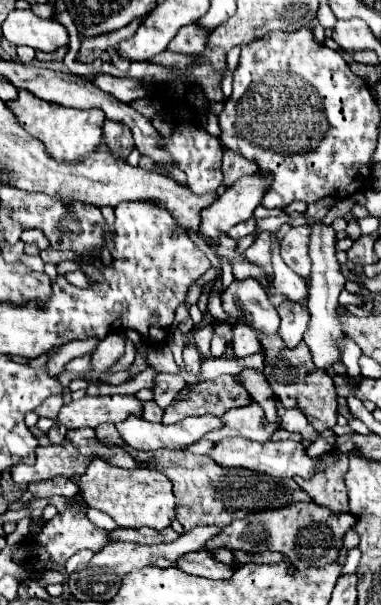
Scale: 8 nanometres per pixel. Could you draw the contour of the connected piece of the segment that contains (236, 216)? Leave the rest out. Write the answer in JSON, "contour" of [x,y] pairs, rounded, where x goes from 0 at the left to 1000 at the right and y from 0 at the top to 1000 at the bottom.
{"contour":[[[680,288],[622,298],[554,340],[533,344],[522,370],[528,387],[570,400],[575,390],[601,383],[617,370],[664,360],[664,347],[685,337],[690,311],[701,311],[701,304],[680,298]]]}

